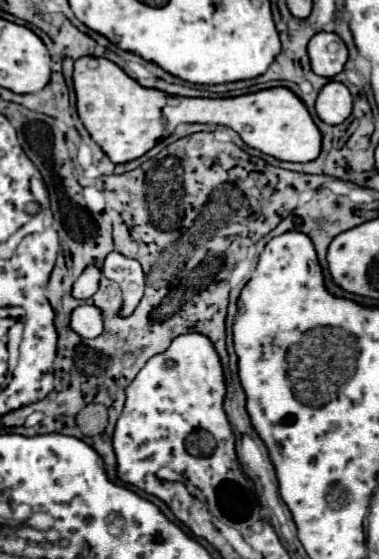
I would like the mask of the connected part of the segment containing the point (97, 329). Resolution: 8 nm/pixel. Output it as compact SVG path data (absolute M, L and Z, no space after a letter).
M95 306L75 308L73 316L71 316L71 326L83 338L97 338L103 332L101 310L97 310Z

